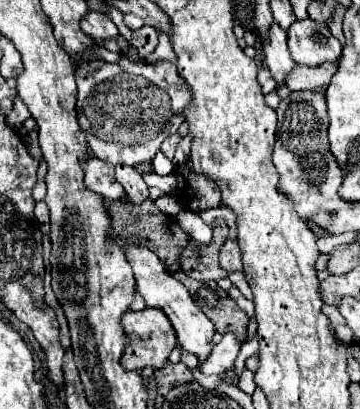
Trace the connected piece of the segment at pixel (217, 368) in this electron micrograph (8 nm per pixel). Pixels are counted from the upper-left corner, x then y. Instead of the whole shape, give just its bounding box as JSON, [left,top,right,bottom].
[197,334,241,376]

